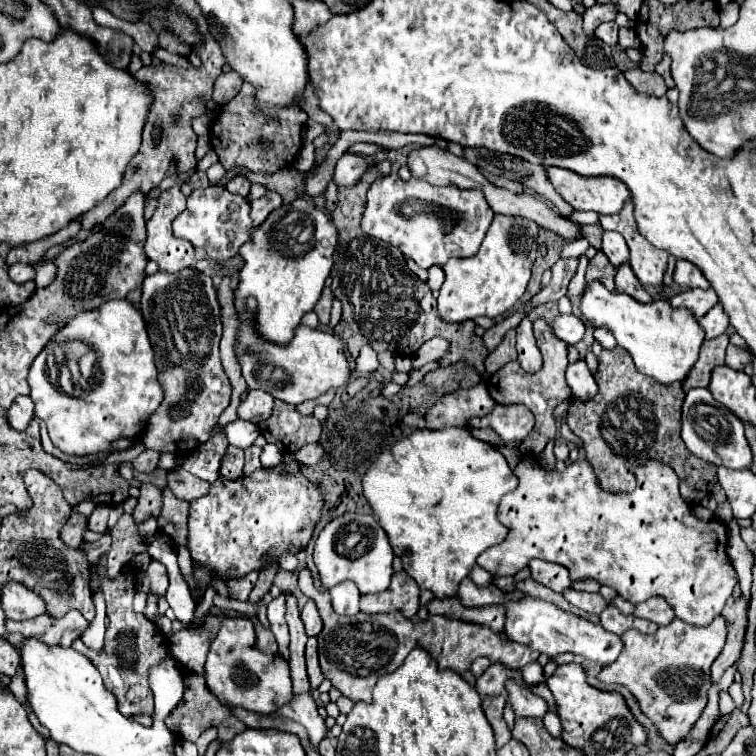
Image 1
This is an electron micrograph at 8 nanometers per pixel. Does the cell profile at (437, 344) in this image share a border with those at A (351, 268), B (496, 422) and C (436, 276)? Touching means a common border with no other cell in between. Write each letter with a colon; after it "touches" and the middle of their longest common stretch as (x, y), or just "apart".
A: touches (430, 339)
B: apart
C: apart

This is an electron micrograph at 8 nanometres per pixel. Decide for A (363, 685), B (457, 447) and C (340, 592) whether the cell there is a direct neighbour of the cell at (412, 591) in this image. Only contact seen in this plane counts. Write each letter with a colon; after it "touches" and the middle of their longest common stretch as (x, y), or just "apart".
A: touches (389, 612)
B: touches (412, 578)
C: touches (359, 603)

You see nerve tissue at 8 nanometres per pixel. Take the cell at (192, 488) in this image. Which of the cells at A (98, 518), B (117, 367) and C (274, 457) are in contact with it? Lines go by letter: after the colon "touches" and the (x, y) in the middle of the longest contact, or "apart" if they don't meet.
A: apart
B: apart
C: apart

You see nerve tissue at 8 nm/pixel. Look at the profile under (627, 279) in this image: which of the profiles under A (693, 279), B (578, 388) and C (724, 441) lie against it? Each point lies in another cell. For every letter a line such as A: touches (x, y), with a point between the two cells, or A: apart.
A: apart
B: apart
C: apart

